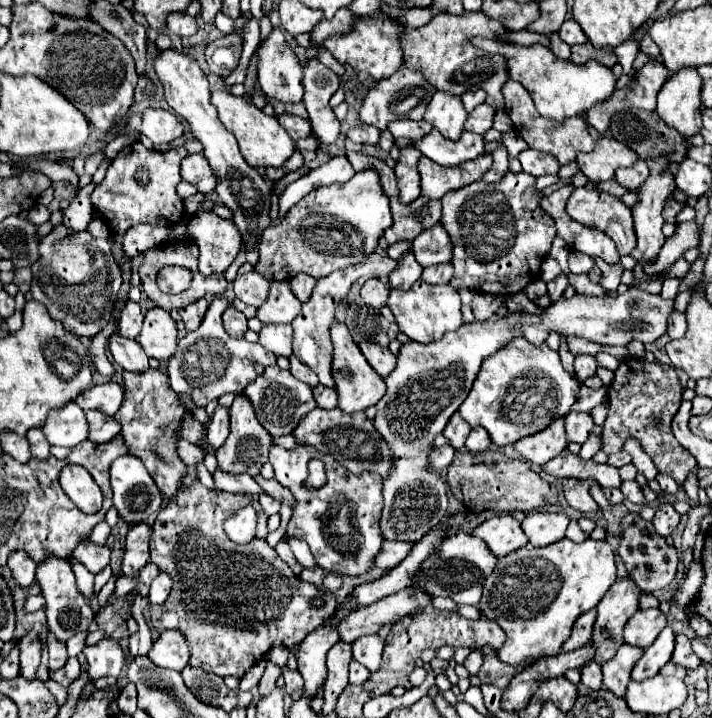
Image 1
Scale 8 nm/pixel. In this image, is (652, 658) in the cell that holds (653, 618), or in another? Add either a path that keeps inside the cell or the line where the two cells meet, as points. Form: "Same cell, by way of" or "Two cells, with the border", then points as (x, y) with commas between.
Two cells, with the border (644, 649), (648, 648), (649, 646), (652, 646), (653, 642), (656, 642), (657, 636), (659, 636), (659, 634), (668, 626)

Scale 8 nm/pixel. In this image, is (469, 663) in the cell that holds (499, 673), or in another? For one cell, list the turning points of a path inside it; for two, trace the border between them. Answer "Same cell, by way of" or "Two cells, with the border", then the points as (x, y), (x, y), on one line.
Two cells, with the border (475, 675), (477, 674), (477, 672), (479, 672), (479, 670), (481, 670), (481, 666), (484, 662), (484, 654), (478, 650)

